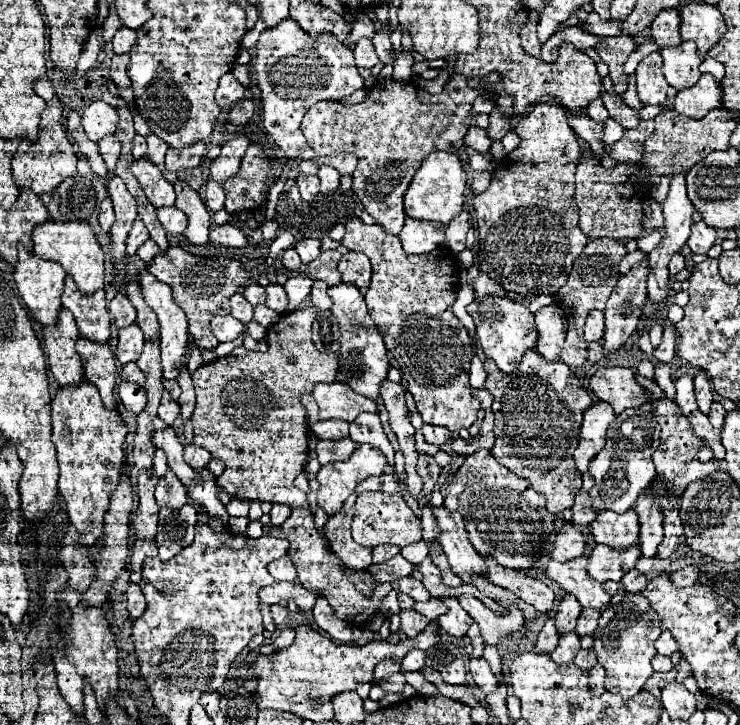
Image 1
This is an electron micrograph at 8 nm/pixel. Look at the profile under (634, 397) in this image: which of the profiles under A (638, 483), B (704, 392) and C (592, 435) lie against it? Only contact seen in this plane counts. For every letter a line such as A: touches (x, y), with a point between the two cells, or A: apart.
A: touches (625, 409)
B: apart
C: touches (609, 404)

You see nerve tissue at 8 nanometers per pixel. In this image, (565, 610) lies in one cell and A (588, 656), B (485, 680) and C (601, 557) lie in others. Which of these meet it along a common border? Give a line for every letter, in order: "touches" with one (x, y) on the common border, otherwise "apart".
A: apart
B: apart
C: apart

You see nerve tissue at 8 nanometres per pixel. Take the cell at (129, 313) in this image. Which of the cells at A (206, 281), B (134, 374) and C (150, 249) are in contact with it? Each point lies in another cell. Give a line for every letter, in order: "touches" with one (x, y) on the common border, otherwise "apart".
A: apart
B: apart
C: apart

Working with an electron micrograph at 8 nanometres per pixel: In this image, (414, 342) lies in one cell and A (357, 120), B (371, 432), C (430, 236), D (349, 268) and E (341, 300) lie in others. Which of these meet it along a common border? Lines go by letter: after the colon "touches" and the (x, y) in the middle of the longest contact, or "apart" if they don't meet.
A: touches (384, 230)
B: apart
C: touches (413, 254)
D: touches (370, 265)
E: touches (377, 328)

